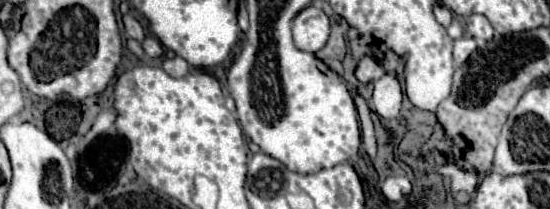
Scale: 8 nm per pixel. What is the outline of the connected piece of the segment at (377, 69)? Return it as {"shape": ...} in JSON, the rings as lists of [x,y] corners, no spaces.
{"shape":[[[364,56],[360,62],[358,62],[358,68],[356,68],[356,76],[362,84],[374,80],[374,78],[382,78],[384,76],[384,68],[382,64],[376,60],[376,58],[370,58],[370,56]]]}

